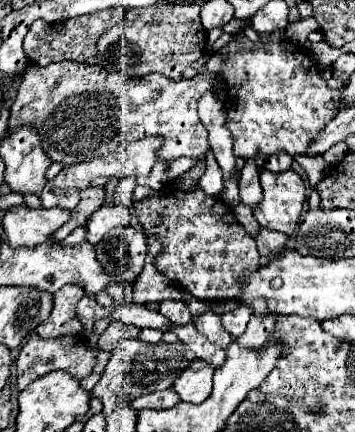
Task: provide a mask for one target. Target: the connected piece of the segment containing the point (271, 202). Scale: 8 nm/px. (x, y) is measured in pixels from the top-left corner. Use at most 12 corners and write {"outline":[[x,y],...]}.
{"outline":[[295,170],[261,172],[261,228],[291,236],[301,220],[305,182]]}

